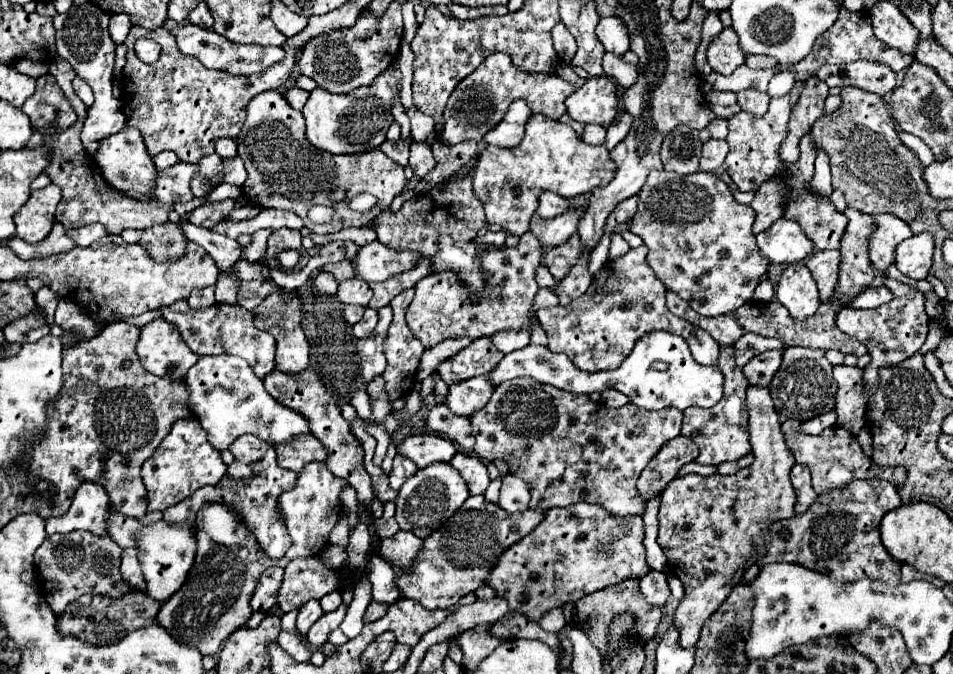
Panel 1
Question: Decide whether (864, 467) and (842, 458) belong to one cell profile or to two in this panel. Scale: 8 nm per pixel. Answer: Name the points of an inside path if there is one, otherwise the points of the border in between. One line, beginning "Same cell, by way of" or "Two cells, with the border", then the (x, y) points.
Same cell, by way of (864, 466)

